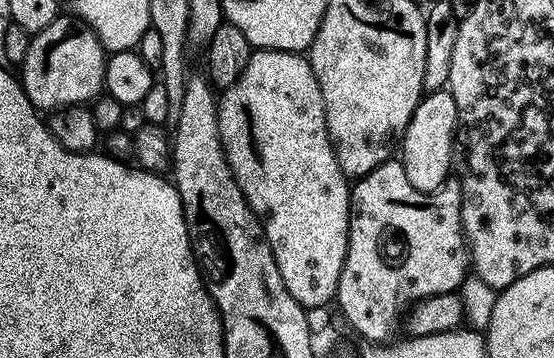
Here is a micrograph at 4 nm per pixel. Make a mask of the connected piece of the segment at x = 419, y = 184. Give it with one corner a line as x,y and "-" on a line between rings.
449,88
426,93
423,98
410,113
410,122
400,142
400,160
416,191
434,193
451,180
450,164
456,161
456,130
460,122
456,99
452,99

